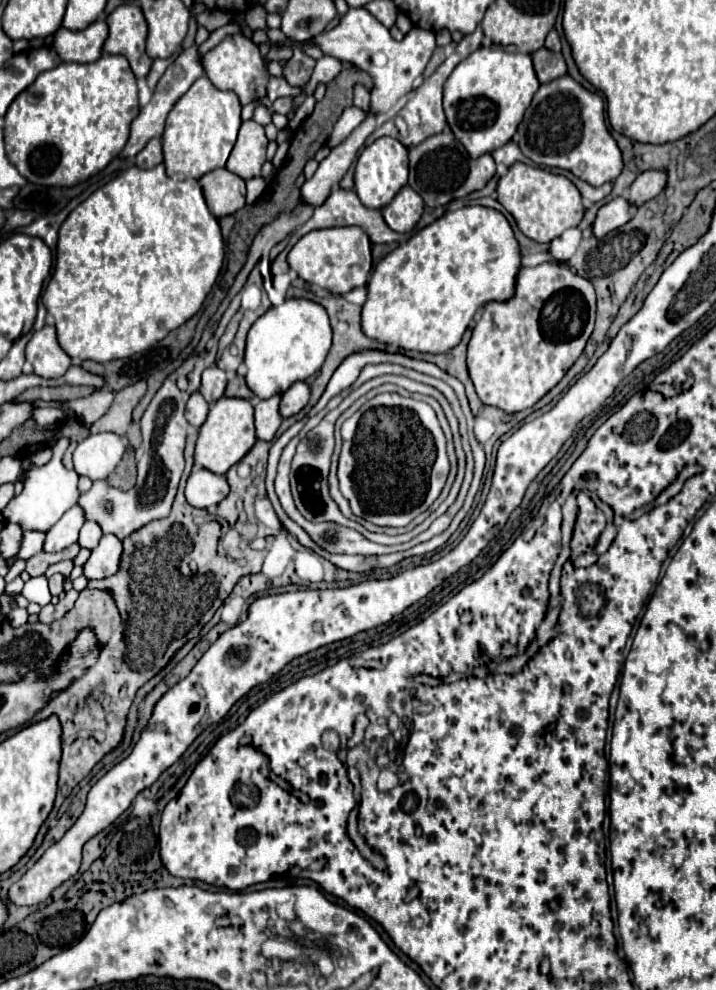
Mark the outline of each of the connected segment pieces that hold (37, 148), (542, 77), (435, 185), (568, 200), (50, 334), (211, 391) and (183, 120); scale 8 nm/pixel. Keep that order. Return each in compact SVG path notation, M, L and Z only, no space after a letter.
M106 55L94 63L60 63L40 73L8 107L4 115L8 161L30 183L72 187L120 155L138 111L136 77L126 57Z
M538 49L536 53L532 53L532 63L540 83L548 83L554 81L556 77L566 75L566 63L562 53L554 53L550 49Z
M446 129L436 137L428 137L420 145L410 149L410 179L408 185L420 193L428 207L442 207L448 205L452 199L462 199L472 191L482 189L496 173L494 159L490 155L482 155L472 159L464 145L454 139L452 131Z
M524 163L512 165L510 171L500 177L496 193L502 207L514 217L518 229L536 243L550 243L560 237L562 231L576 227L584 215L582 197L570 179Z
M46 325L32 335L26 345L26 361L32 363L34 373L44 379L62 377L70 367L70 357L60 349L52 325Z
M208 367L202 373L202 385L200 385L202 397L212 405L224 395L224 389L226 389L226 373L218 367Z
M200 77L188 93L176 103L166 119L162 151L166 173L172 179L200 179L202 175L224 167L236 143L240 129L240 101L232 91L216 89L208 77Z

